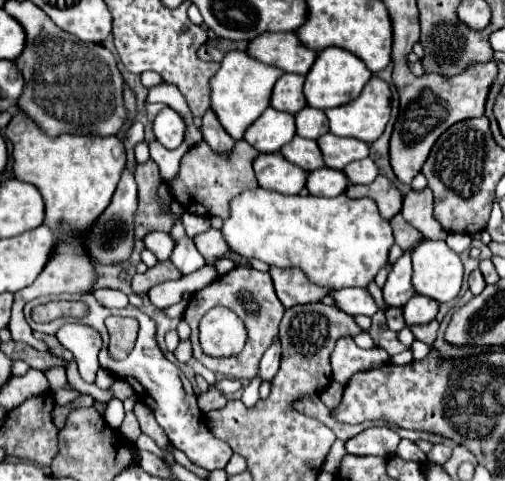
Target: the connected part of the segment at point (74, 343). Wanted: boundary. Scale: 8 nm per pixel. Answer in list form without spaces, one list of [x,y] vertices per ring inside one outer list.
[[[66,323],[58,329],[56,337],[68,351],[74,353],[80,377],[88,383],[94,383],[96,371],[100,369],[98,363],[98,351],[102,349],[100,333],[84,323]]]

